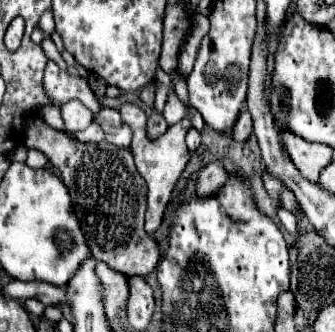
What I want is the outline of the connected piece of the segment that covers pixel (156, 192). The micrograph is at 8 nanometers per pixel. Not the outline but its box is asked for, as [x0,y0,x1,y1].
[122,104,192,234]

